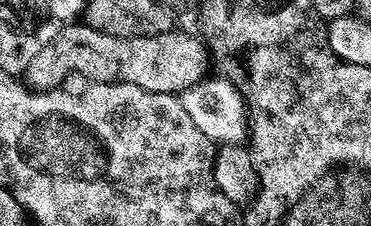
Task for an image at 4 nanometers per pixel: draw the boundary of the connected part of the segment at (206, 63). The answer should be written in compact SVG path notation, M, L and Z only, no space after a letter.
M65 25L61 32L53 40L42 42L39 53L35 53L31 65L27 65L23 76L24 82L34 91L51 91L60 88L61 82L67 77L67 73L83 73L83 77L94 83L126 83L127 85L139 85L148 91L159 93L180 93L185 88L200 83L206 78L210 70L211 60L208 50L196 34L189 31L164 31L154 35L136 35L135 37L115 37L107 33L99 33L95 29L84 25Z

